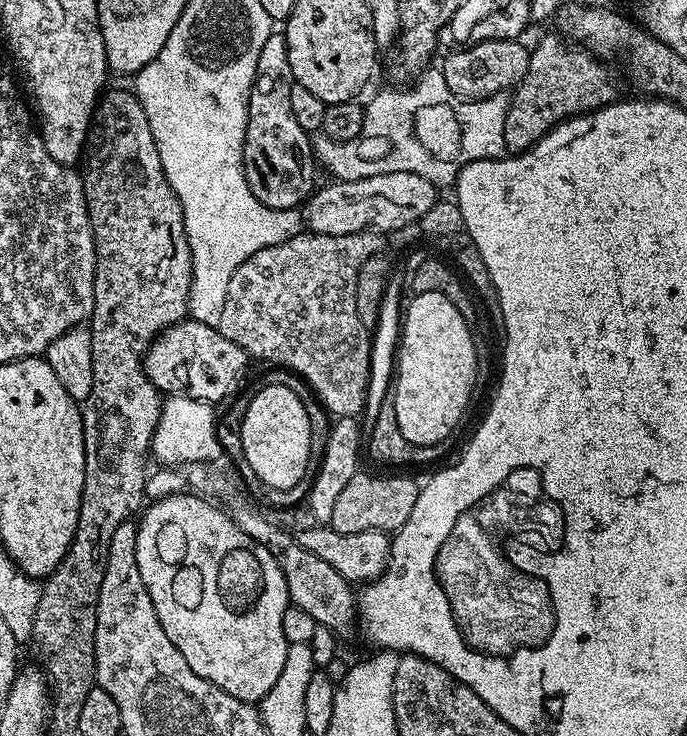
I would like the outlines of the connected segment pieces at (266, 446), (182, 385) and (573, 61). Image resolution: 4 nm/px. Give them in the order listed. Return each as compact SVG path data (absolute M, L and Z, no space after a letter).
M265 383L263 387L249 395L246 414L240 423L242 454L246 454L252 475L262 478L266 486L294 488L309 475L308 460L313 459L310 418L294 389L284 384L270 383Z
M185 318L165 328L149 344L142 359L144 373L161 393L217 402L237 387L236 379L243 374L244 363L249 363L250 357L237 344L230 342L230 338L223 336L219 328L211 328L197 320Z
M548 36L536 49L531 49L526 74L508 101L504 147L509 153L519 154L534 147L550 129L571 116L580 116L584 112L593 112L616 103L616 84L604 69L607 67L591 52L564 44Z

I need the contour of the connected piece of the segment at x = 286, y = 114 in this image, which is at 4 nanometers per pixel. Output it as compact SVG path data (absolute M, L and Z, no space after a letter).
M274 30L258 54L256 77L248 95L248 121L244 135L246 182L254 198L271 208L296 208L303 205L317 183L318 161L312 151L312 140L309 133L298 126L294 110L290 110L293 83L288 43L283 31Z

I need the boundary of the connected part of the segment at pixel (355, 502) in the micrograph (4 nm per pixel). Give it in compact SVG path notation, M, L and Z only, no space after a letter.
M357 470L354 478L346 482L342 494L334 505L330 526L338 534L362 534L362 530L378 530L395 533L410 518L414 502L418 502L421 485L415 484L408 476L371 476L365 470Z

